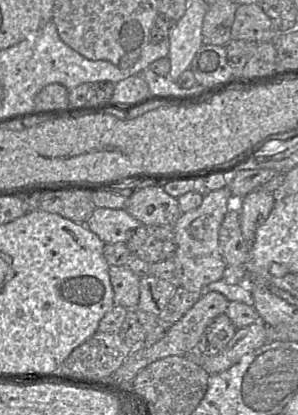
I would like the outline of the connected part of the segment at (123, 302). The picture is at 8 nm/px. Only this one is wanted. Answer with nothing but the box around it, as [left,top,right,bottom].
[108,265,140,309]

